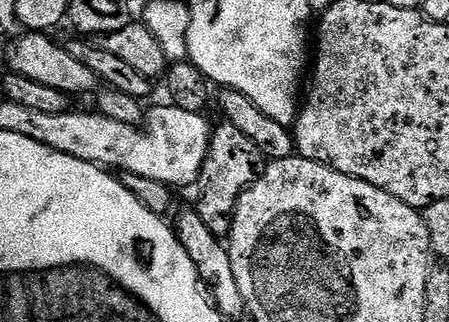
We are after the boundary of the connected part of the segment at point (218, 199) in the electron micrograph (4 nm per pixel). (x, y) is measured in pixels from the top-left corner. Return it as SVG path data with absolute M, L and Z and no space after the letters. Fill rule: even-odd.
M225 120L221 121L220 124L220 127L217 125L212 131L208 158L204 162L198 183L200 195L194 202L194 208L202 216L202 224L206 224L206 228L210 228L210 232L214 232L214 236L224 240L232 233L232 217L238 208L238 200L242 196L242 192L246 192L260 177L260 173L266 165L266 159L262 148L258 148L258 144L254 144L244 133L238 132L238 128L234 128L234 124Z

